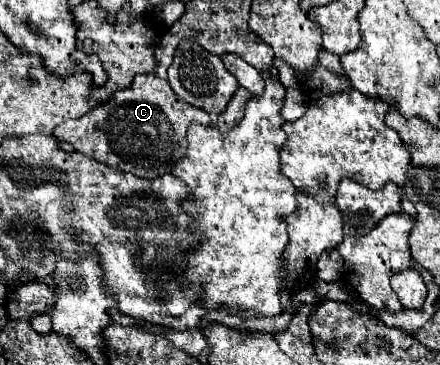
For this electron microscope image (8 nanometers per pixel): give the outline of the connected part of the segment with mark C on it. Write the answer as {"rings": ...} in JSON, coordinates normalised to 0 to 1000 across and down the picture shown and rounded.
{"rings":[[[314,203],[295,241],[259,252],[250,274],[214,296],[205,312],[127,345],[123,373],[136,389],[159,389],[191,427],[250,460],[323,488],[350,488],[373,477],[377,455],[423,422],[423,351],[436,329],[473,340],[477,318],[459,296],[441,296],[436,285],[400,268],[382,219],[359,203]]]}

